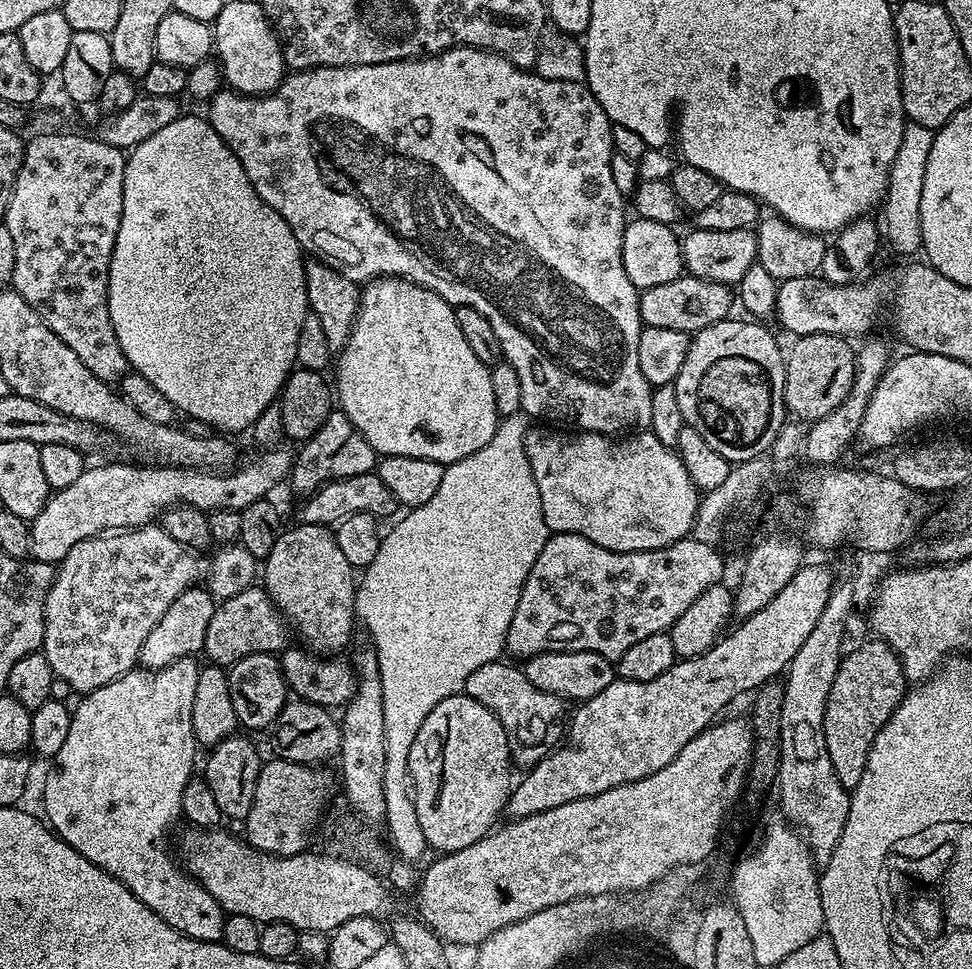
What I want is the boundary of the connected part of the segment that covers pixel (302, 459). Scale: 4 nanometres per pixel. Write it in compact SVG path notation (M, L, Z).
M339 410L331 411L322 426L318 427L318 432L301 443L298 450L300 453L295 453L290 473L290 485L300 498L311 496L332 480L371 472L378 464L378 453L372 449L370 442L366 442L366 438L362 438L362 434L358 434L354 422L350 422L350 418Z

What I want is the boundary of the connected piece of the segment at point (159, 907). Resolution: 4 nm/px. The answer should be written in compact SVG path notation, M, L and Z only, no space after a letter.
M187 656L153 670L137 666L114 682L81 695L80 705L72 708L66 742L54 758L56 765L44 780L43 815L57 836L104 872L121 880L164 924L184 936L215 944L224 938L224 909L188 875L177 857L168 853L168 831L176 819L181 819L182 792L193 778L198 751L192 721L194 689L198 687L201 669L196 662L196 656Z

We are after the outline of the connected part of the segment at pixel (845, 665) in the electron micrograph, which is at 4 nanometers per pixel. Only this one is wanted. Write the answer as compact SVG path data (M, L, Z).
M871 638L857 646L853 652L843 653L834 686L830 686L830 698L826 702L824 733L826 750L830 750L830 766L838 774L838 782L849 790L862 782L862 770L866 770L866 758L878 730L886 726L890 714L902 702L906 691L904 668L896 651L882 638Z

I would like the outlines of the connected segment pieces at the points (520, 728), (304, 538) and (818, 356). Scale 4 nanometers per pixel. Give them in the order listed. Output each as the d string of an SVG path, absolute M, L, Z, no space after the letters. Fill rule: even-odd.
M498 659L494 662L486 662L486 666L478 666L478 670L474 670L474 674L470 674L470 678L466 678L463 695L482 702L482 706L486 706L486 710L490 710L494 714L494 718L498 718L498 722L502 722L508 739L508 755L513 765L517 769L528 770L561 743L562 725L566 720L566 712L564 716L566 701L563 696L555 696L549 692L538 690L538 686L534 686L534 682L530 682L530 678L526 678L523 667L515 668L512 664L504 663L503 659Z
M297 523L296 528L281 531L274 550L262 564L262 581L284 623L301 645L313 654L340 654L352 636L356 607L357 577L350 562L338 550L331 527Z
M810 334L797 336L791 341L792 349L786 352L786 359L782 364L784 374L784 406L789 413L792 412L800 420L815 422L826 418L850 394L850 386L854 382L856 373L856 352L851 348L849 341L842 336L830 334Z

